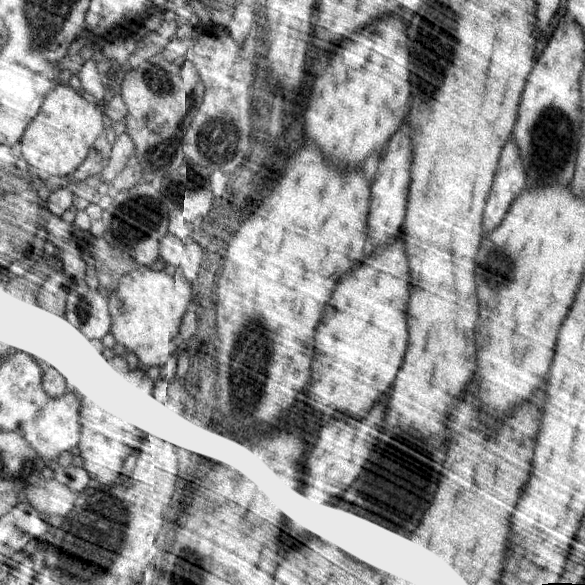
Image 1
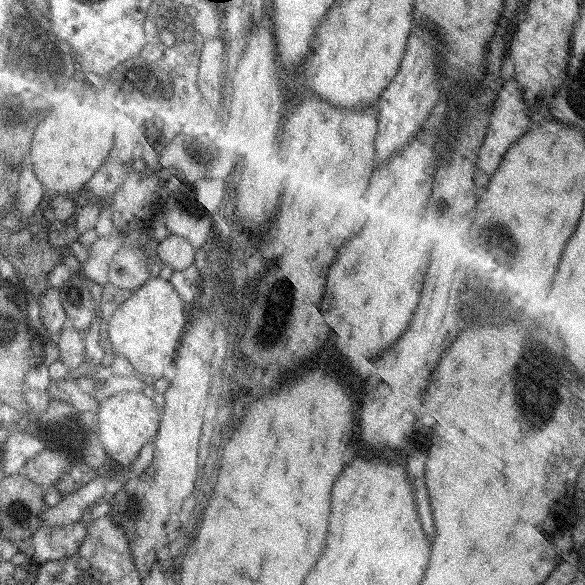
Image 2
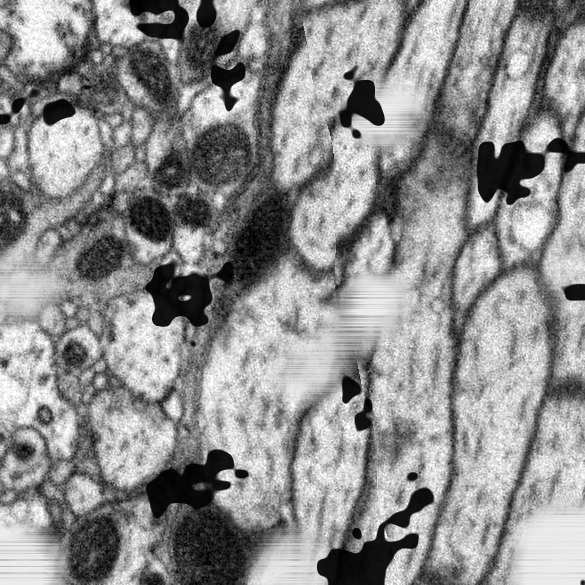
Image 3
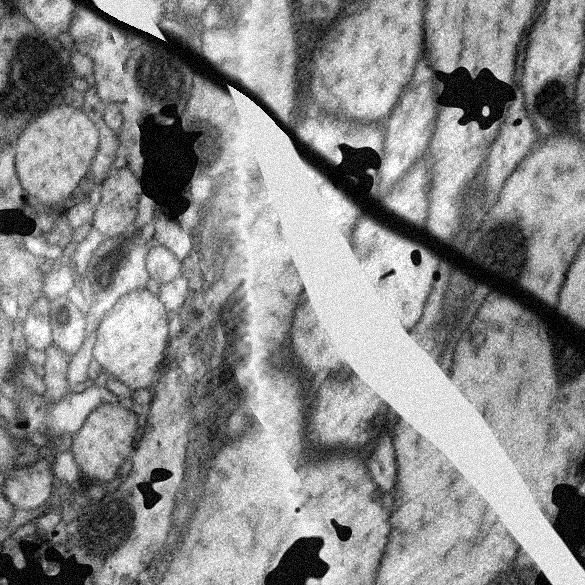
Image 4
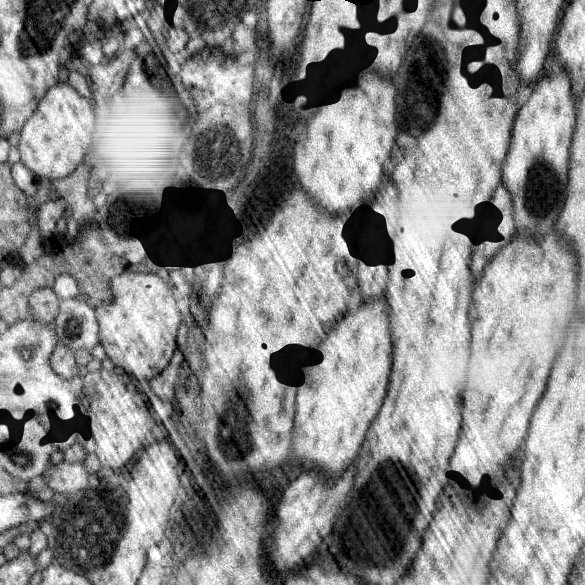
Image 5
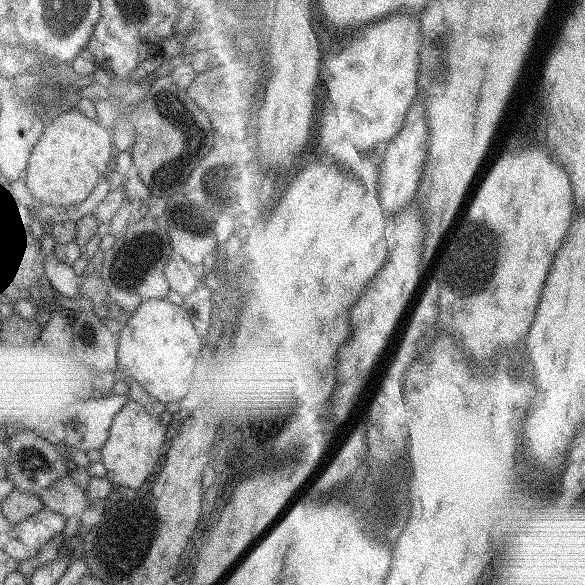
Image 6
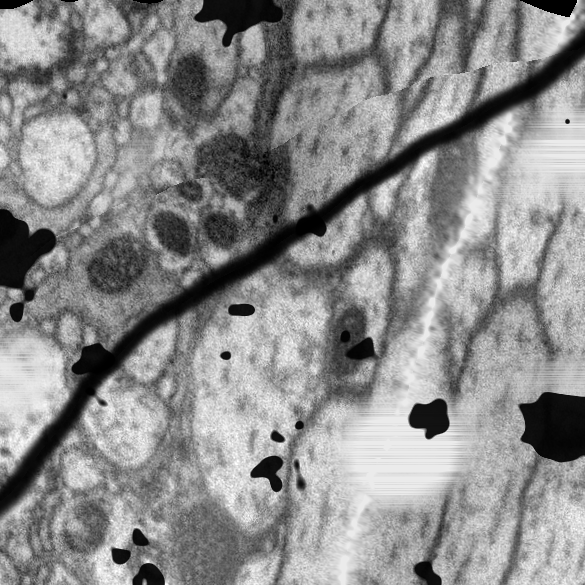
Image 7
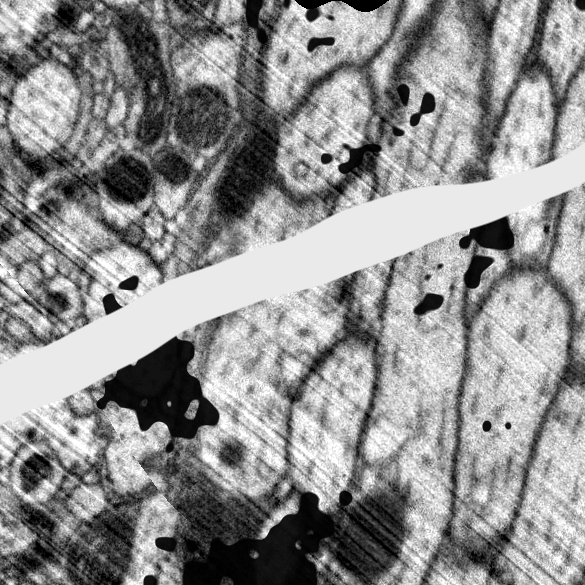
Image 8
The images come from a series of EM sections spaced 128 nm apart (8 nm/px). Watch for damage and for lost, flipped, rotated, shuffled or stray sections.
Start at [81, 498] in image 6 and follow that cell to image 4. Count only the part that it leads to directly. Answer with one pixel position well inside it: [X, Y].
[29, 487]

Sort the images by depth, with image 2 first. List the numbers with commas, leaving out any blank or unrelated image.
2, 4, 6, 1, 5, 8, 3, 7

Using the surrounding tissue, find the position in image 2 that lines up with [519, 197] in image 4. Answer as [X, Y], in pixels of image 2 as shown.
[501, 205]

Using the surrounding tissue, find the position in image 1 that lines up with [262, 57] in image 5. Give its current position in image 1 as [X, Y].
[270, 35]

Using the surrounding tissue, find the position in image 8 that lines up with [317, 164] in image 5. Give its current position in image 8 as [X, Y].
[299, 130]

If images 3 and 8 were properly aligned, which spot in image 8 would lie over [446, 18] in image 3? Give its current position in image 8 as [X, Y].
[434, 2]

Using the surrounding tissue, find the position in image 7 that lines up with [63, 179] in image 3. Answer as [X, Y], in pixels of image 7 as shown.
[53, 186]

